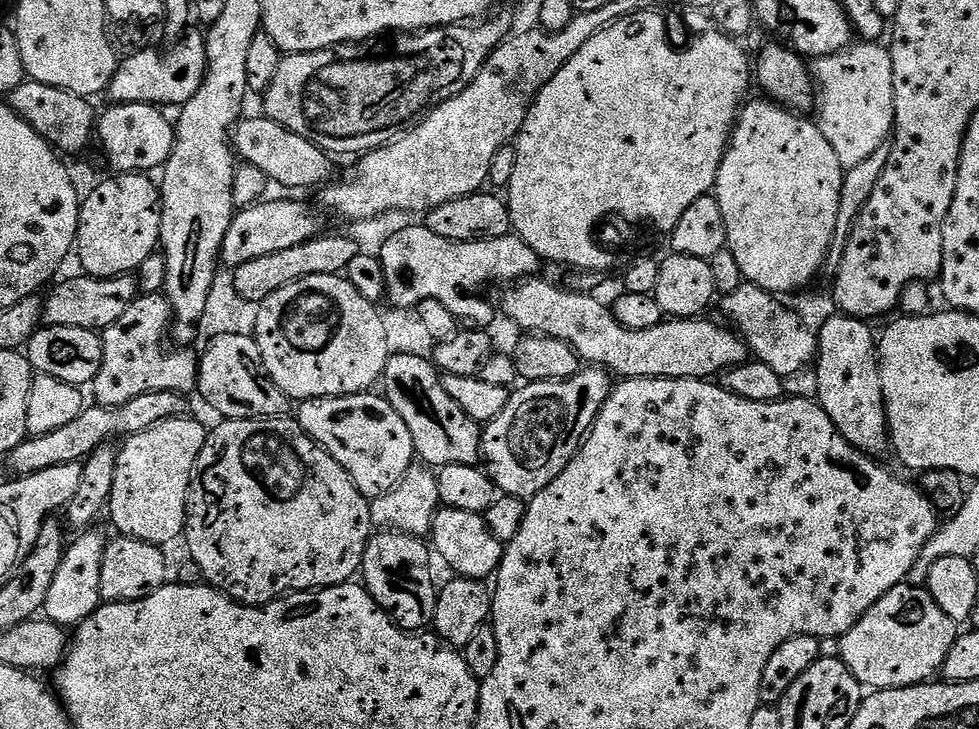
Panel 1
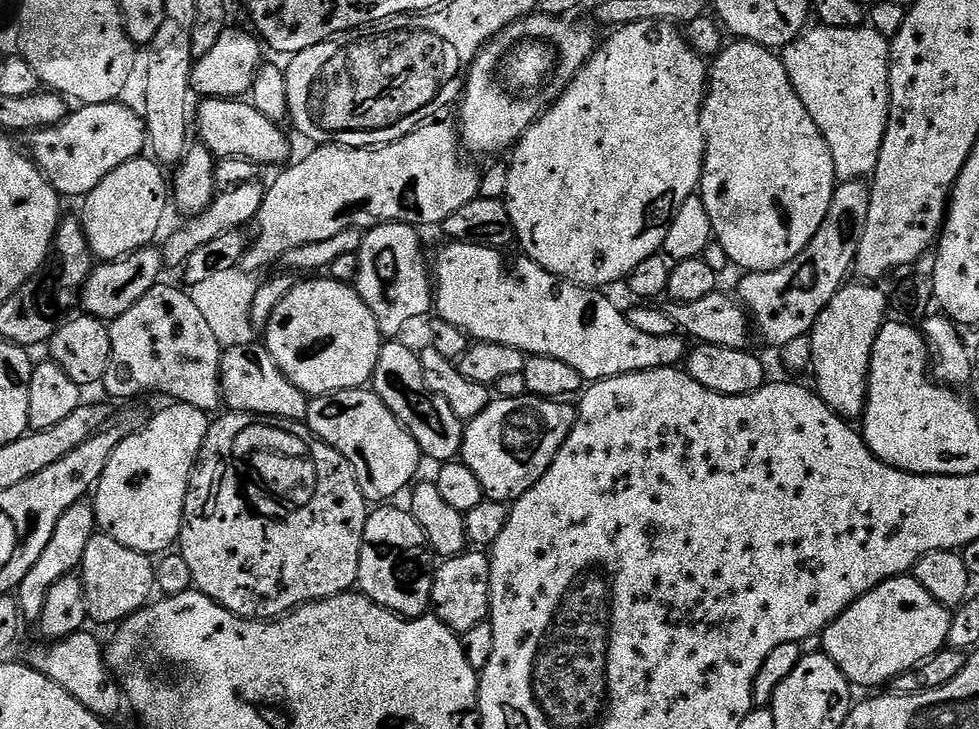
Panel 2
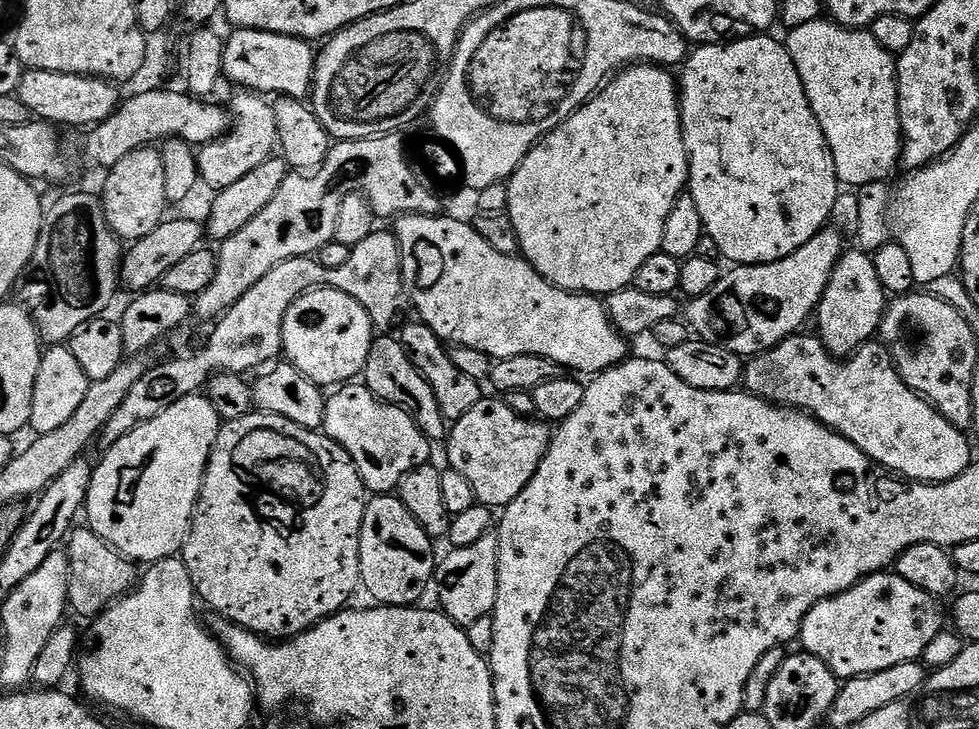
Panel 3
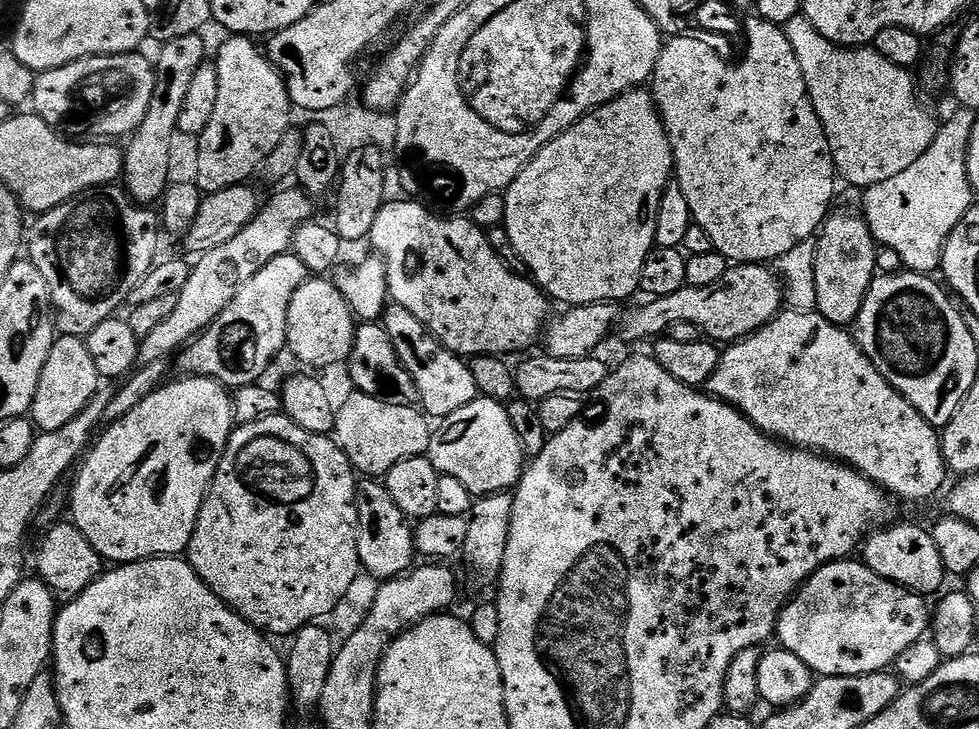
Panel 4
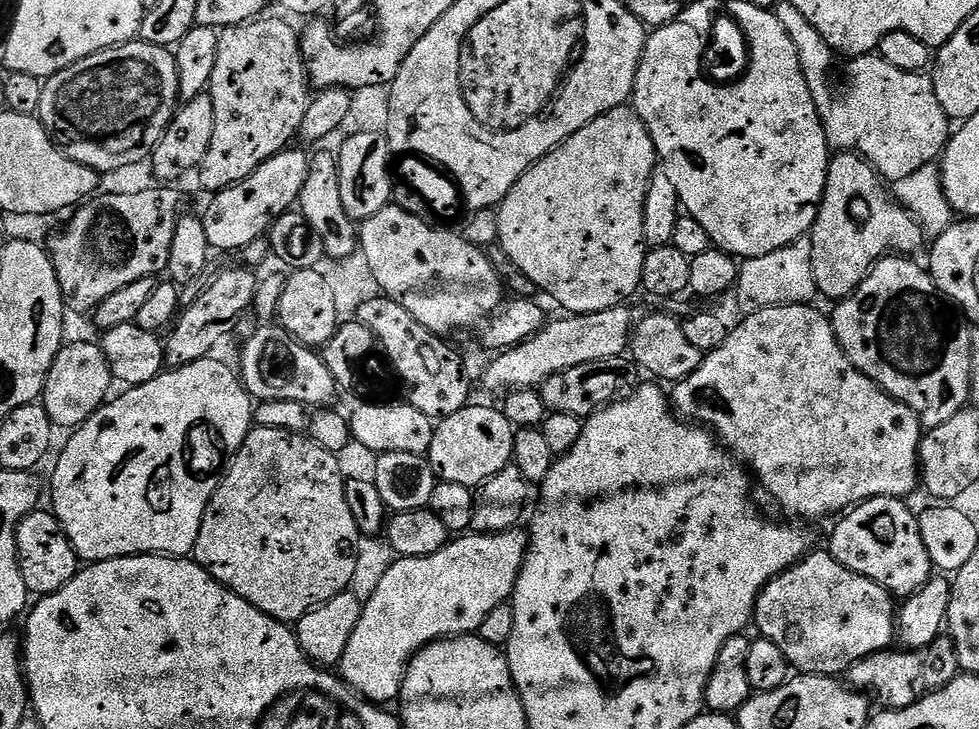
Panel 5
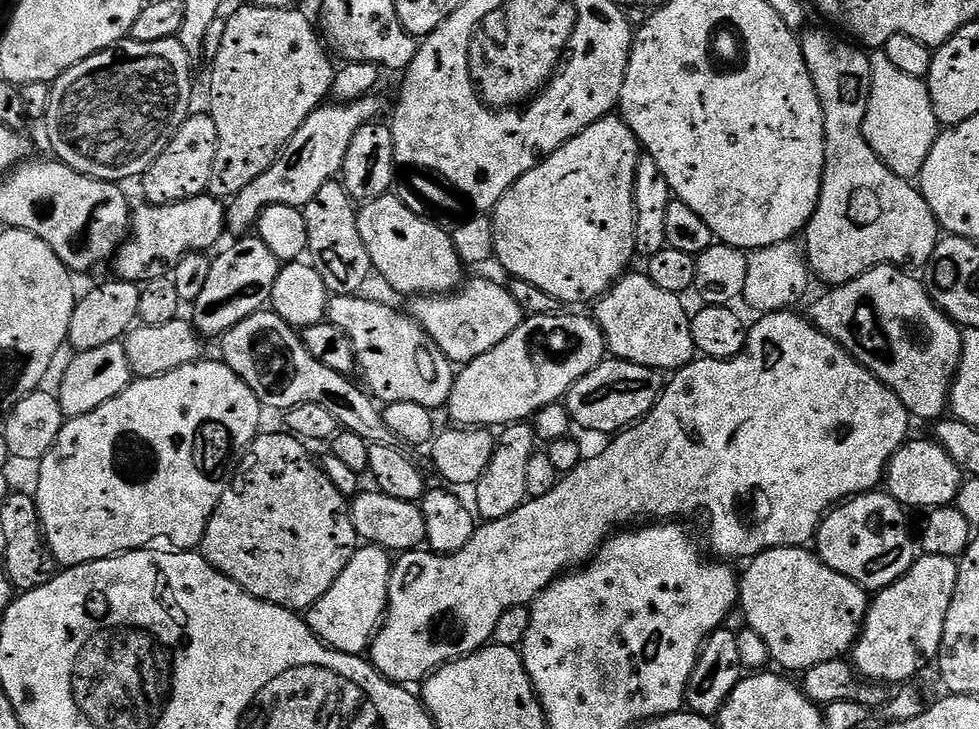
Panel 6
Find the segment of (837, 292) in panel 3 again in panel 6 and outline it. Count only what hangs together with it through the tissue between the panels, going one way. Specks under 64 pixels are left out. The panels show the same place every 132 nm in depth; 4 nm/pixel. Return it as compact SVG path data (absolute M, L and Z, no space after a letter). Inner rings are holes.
M807 32L803 33L805 36L799 37L800 49L808 73L812 76L824 119L822 190L818 206L802 233L802 248L811 275L817 281L825 280L825 285L835 286L850 282L883 264L899 265L905 270L923 269L930 262L936 244L942 239L942 229L919 187L911 180L898 178L898 174L891 172L882 158L870 150L870 142L866 142L864 119L872 89L872 61L869 53L863 47L847 39L839 40L828 32Z

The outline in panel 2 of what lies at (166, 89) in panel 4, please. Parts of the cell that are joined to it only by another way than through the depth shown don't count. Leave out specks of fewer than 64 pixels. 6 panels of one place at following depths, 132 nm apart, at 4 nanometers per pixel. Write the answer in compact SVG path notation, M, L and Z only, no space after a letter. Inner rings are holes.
M137 158L118 166L118 170L106 174L106 178L102 178L102 182L98 182L98 186L94 186L94 190L83 197L84 216L79 217L79 222L84 227L86 242L97 261L120 260L139 248L149 247L155 241L152 239L161 235L160 223L164 220L164 211L168 204L170 208L170 184L166 176L164 180L165 169L155 159L144 159Z

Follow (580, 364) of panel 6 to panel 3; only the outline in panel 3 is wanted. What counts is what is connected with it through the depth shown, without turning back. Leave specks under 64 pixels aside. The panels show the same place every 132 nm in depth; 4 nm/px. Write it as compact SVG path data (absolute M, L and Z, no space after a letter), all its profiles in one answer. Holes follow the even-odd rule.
M825 226L821 232L814 234L806 246L802 246L793 256L782 258L769 264L742 264L732 266L721 275L714 290L706 290L706 294L693 296L687 301L688 309L683 309L682 316L690 325L691 331L699 339L708 340L711 344L723 343L725 348L738 354L741 358L761 356L774 346L778 346L786 338L797 335L804 323L813 319L814 313L824 297L826 286L830 282L830 274L834 274L834 266L838 266L841 256L846 251L845 233L835 226Z

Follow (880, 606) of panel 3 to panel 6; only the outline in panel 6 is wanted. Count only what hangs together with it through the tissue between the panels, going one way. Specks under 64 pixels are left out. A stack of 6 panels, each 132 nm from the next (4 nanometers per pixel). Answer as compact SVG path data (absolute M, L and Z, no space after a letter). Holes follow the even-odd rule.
M771 548L765 552L760 552L756 556L751 557L747 561L748 569L742 572L739 577L740 582L740 599L738 601L739 611L744 611L743 623L747 627L754 630L754 634L758 634L758 638L762 638L762 642L766 642L768 647L768 655L773 661L776 660L784 668L796 672L792 674L802 674L808 668L818 666L822 662L830 662L847 657L852 649L856 646L856 637L860 635L860 629L864 627L864 616L868 613L870 603L869 593L858 582L854 582L850 578L846 578L846 574L838 574L838 570L830 570L830 566L826 566L826 562L822 562L815 551L803 548Z

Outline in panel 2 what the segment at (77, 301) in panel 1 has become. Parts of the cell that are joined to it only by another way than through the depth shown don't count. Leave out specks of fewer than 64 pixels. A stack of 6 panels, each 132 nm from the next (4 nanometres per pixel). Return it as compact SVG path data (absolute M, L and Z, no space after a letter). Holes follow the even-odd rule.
M156 246L139 248L138 251L130 253L129 256L123 256L120 260L97 263L78 293L79 307L97 320L114 321L122 314L126 314L126 310L134 306L134 302L146 298L148 291L154 285L161 283L160 272L164 271L164 259L159 247Z

